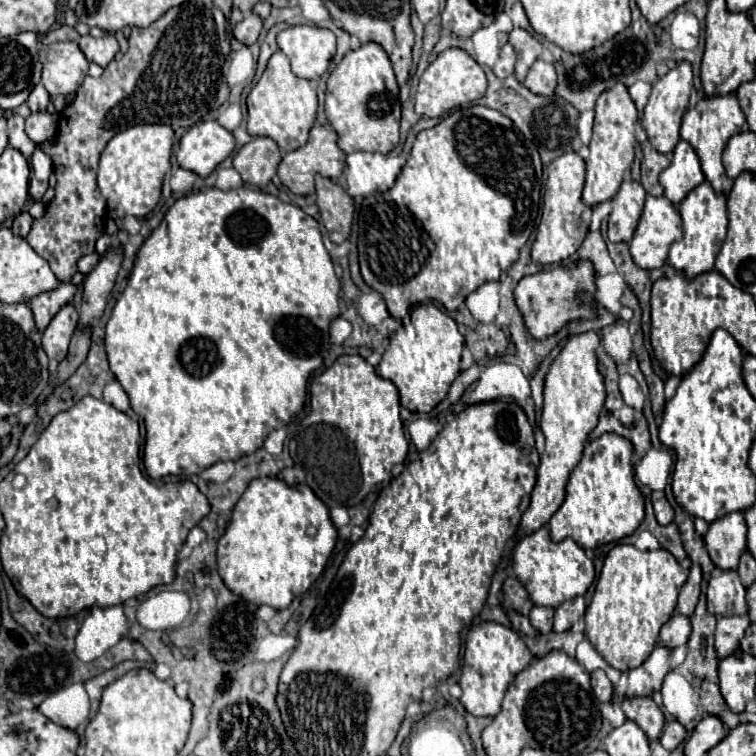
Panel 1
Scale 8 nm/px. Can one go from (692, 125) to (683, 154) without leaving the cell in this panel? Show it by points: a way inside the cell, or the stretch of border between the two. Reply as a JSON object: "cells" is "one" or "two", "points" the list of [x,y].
{"cells":"two","points":[[681,140],[690,143],[694,151],[696,151],[705,180]]}

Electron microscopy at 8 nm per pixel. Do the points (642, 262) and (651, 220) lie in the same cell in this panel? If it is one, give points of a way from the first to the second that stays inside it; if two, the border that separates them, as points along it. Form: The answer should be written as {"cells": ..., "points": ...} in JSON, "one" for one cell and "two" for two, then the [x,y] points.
{"cells":"one","points":[[637,256],[641,248]]}

